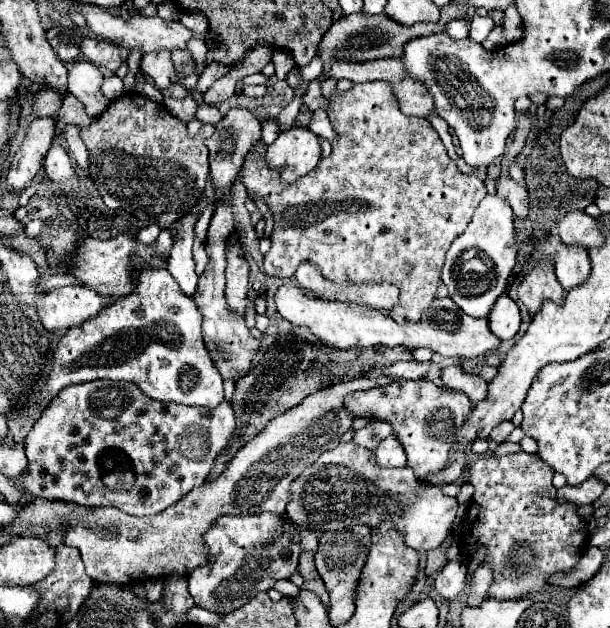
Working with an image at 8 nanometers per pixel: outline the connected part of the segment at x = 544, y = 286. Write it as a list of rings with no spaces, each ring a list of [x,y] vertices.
[[[548,256],[540,258],[538,264],[522,278],[518,286],[518,298],[530,314],[536,314],[544,300],[560,302],[564,298],[564,288],[558,282],[554,274],[554,264]]]

